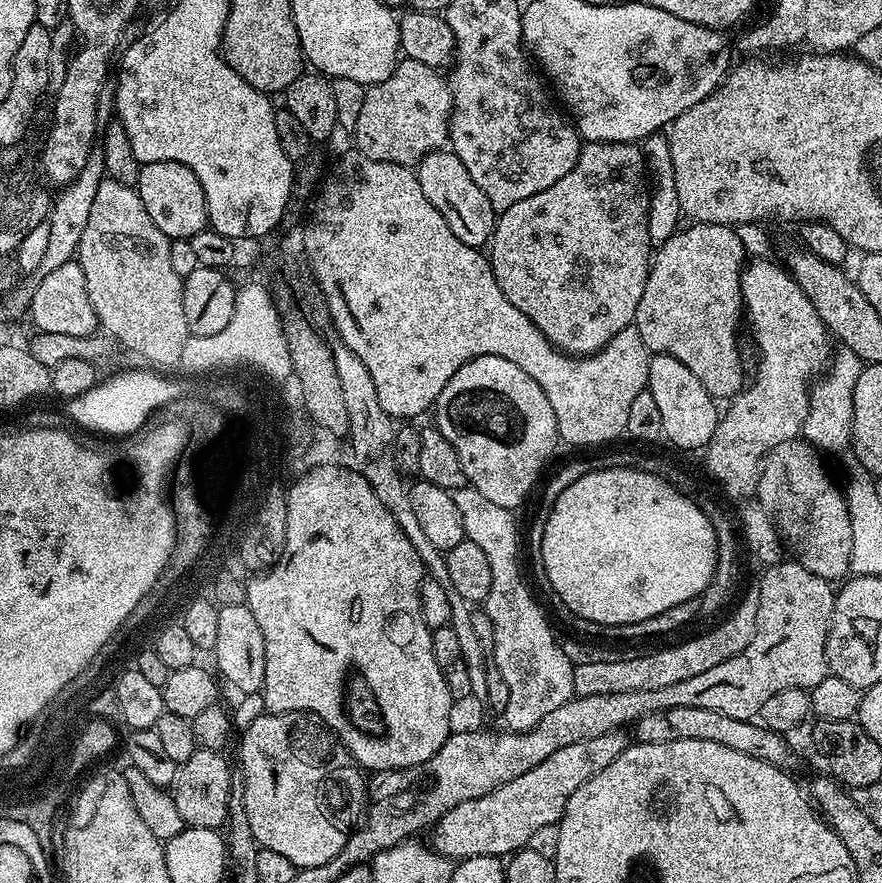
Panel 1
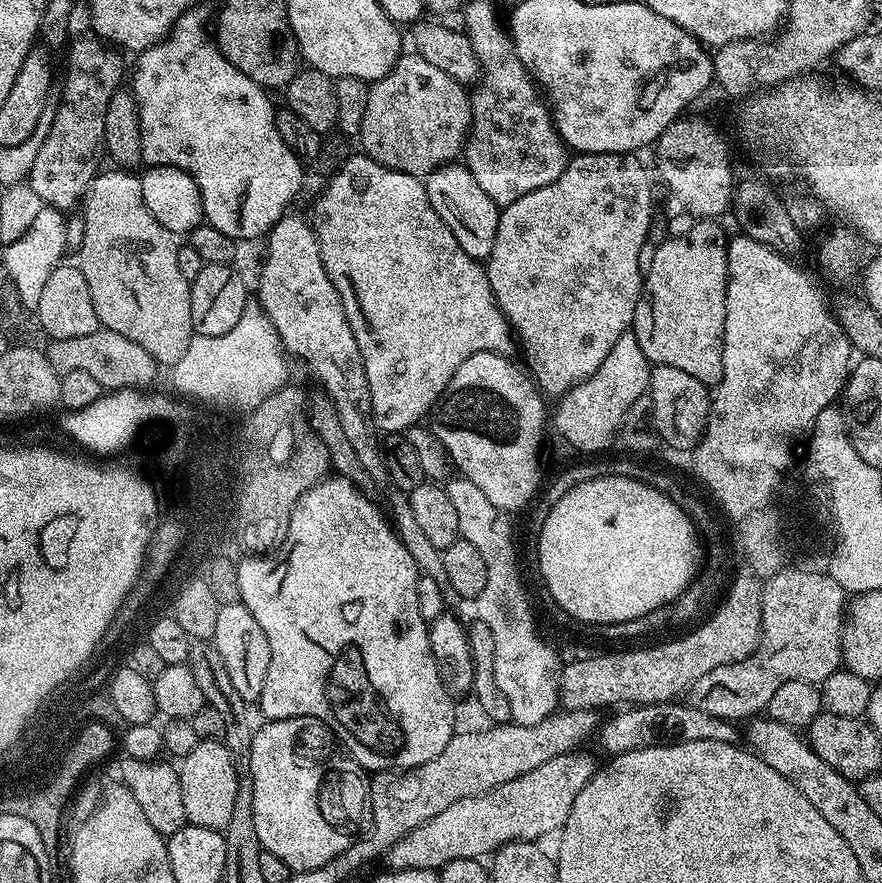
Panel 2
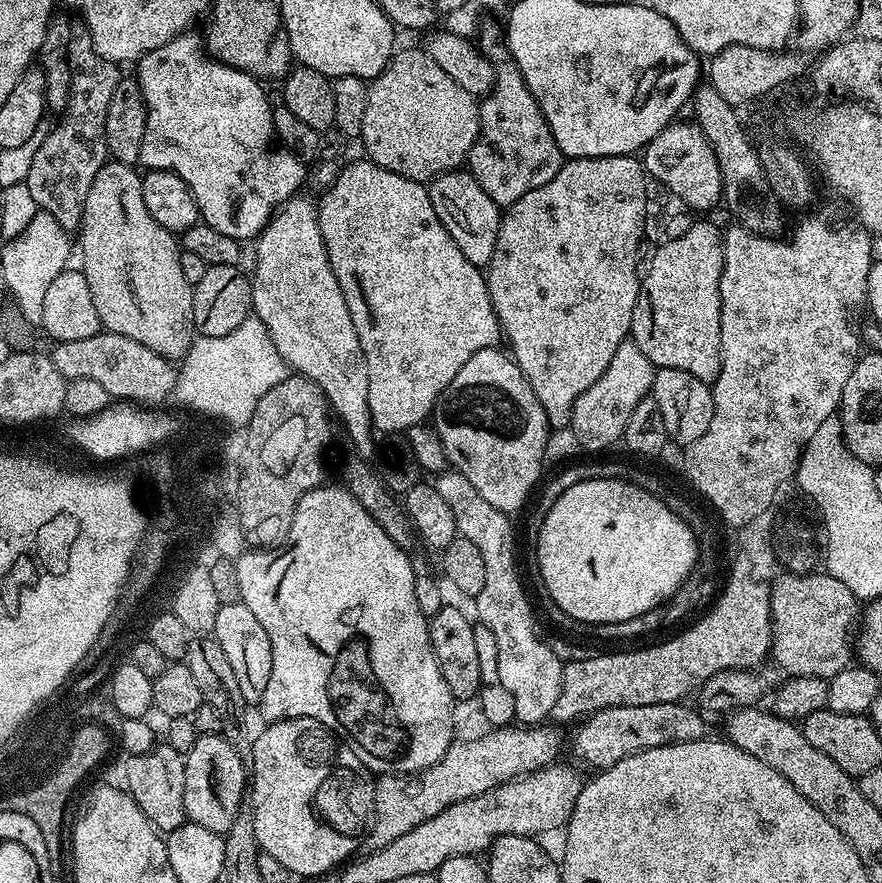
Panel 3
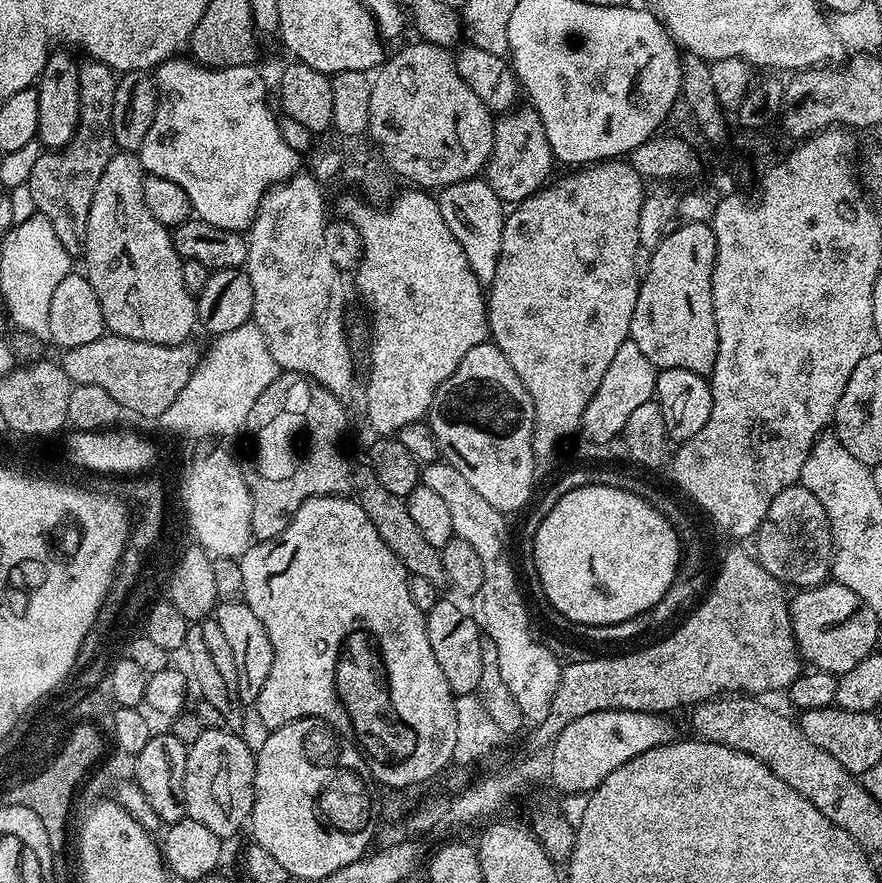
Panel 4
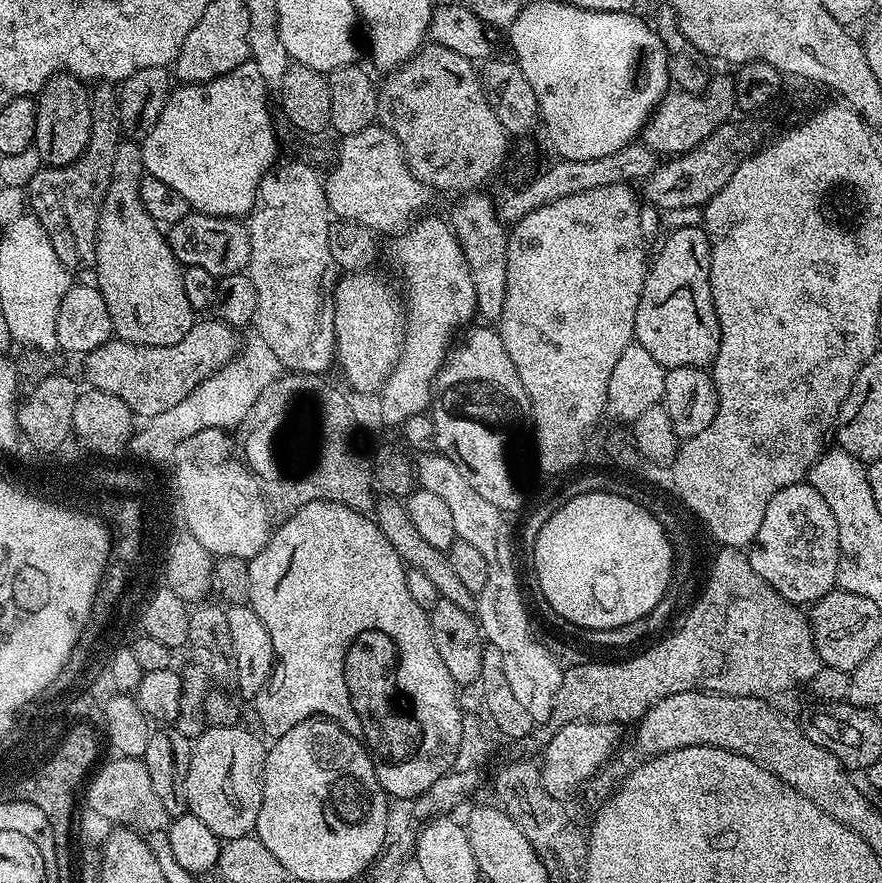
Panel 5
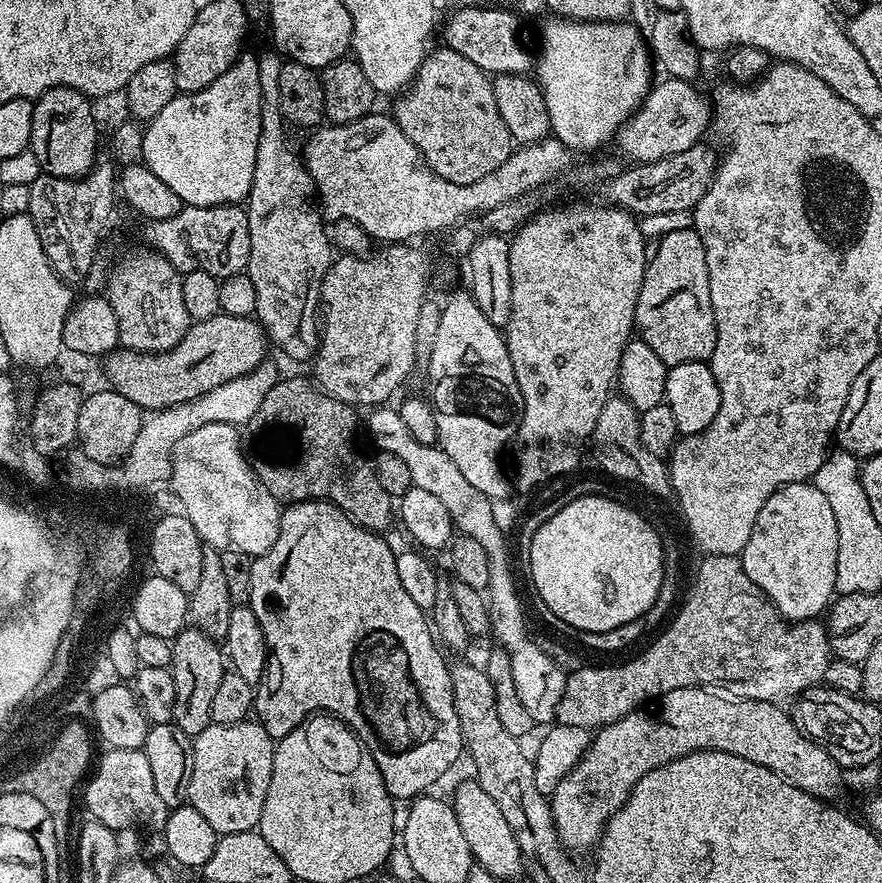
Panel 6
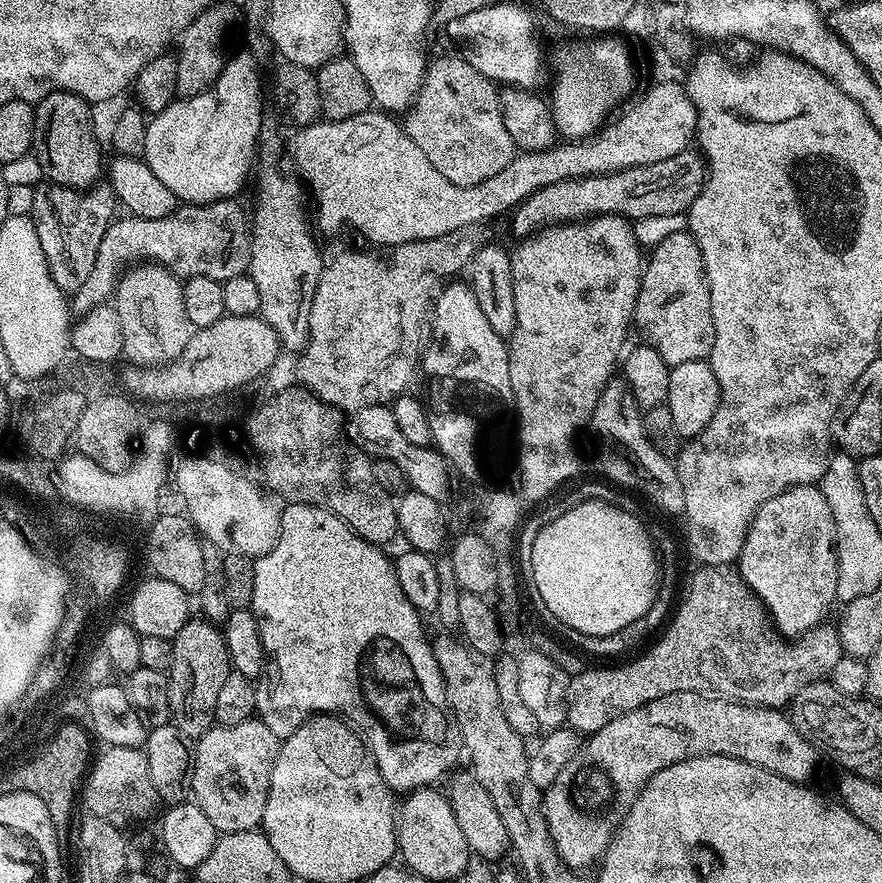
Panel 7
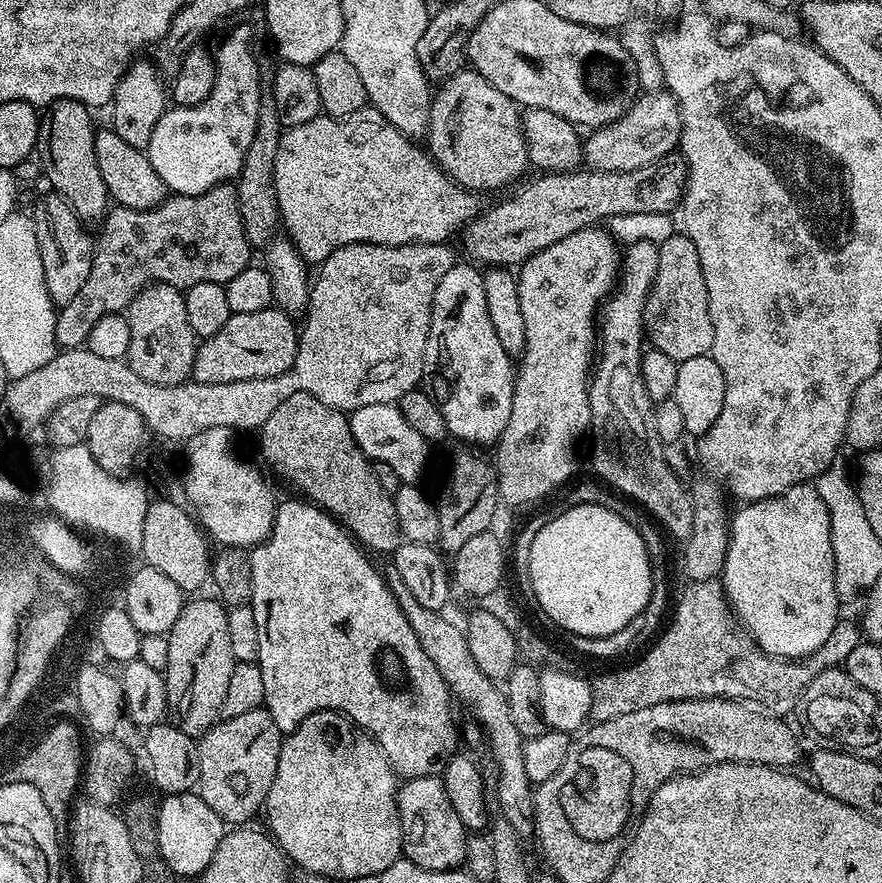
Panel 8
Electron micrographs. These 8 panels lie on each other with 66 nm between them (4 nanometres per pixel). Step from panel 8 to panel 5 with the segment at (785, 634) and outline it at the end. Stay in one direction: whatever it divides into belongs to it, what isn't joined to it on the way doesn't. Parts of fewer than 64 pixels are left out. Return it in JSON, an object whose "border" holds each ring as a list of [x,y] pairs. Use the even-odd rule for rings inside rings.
{"border":[[[801,482],[778,490],[762,514],[762,526],[758,526],[756,539],[747,549],[754,574],[762,578],[782,598],[797,606],[811,606],[837,587],[836,575],[840,561],[838,522],[826,506],[826,498],[818,494],[811,484]]]}

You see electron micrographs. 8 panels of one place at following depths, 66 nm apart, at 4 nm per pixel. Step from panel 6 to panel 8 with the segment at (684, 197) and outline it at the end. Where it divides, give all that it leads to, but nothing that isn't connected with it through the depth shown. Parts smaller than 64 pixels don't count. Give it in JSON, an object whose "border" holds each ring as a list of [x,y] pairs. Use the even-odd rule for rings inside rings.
{"border":[[[673,154],[670,156],[664,156],[658,162],[651,163],[650,166],[639,167],[638,170],[622,171],[622,172],[599,172],[596,169],[591,170],[577,170],[574,172],[560,172],[560,173],[545,173],[538,176],[534,182],[530,183],[524,190],[508,199],[506,202],[498,203],[494,205],[490,210],[485,209],[482,213],[479,213],[475,219],[468,225],[465,225],[461,229],[460,239],[462,238],[462,246],[465,252],[470,256],[469,259],[476,261],[477,263],[486,266],[497,266],[512,268],[518,266],[529,259],[535,253],[545,249],[546,246],[553,245],[554,242],[561,241],[562,238],[568,237],[572,233],[576,233],[580,229],[586,227],[593,227],[598,223],[607,221],[618,215],[628,214],[654,214],[654,213],[671,213],[673,207],[676,207],[681,203],[684,197],[685,182],[688,180],[688,165],[684,161],[684,157],[679,154]]]}

